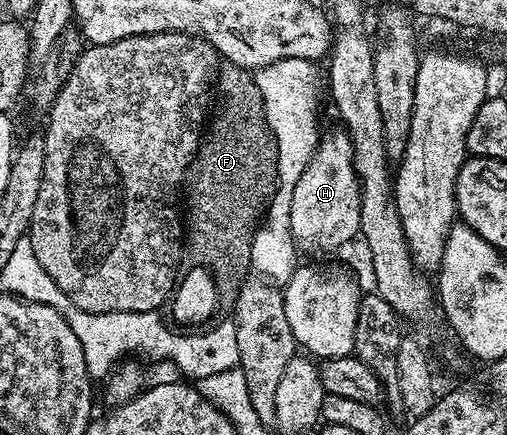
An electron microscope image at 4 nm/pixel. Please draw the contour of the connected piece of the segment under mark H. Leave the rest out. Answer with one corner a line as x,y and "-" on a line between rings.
332,132
316,145
316,153
310,158
306,170
302,172
302,178
298,178
292,191
290,230
297,245
308,252
328,252
331,248
340,248
360,236
360,180
356,177
356,167
352,165
352,140
347,132

